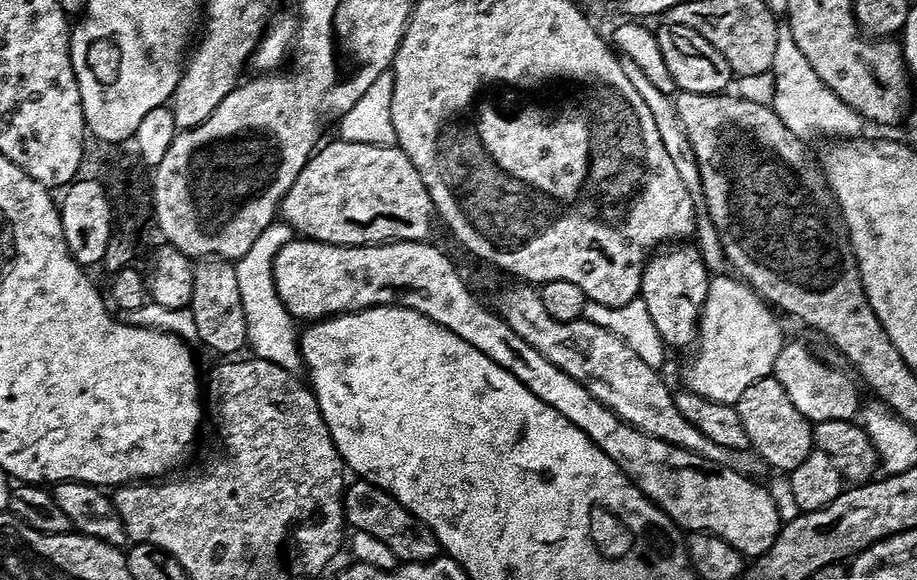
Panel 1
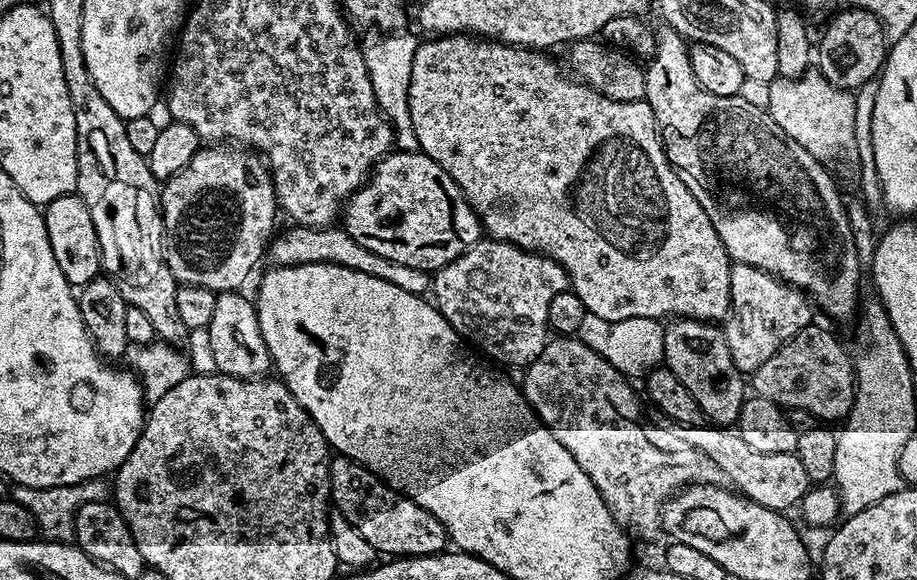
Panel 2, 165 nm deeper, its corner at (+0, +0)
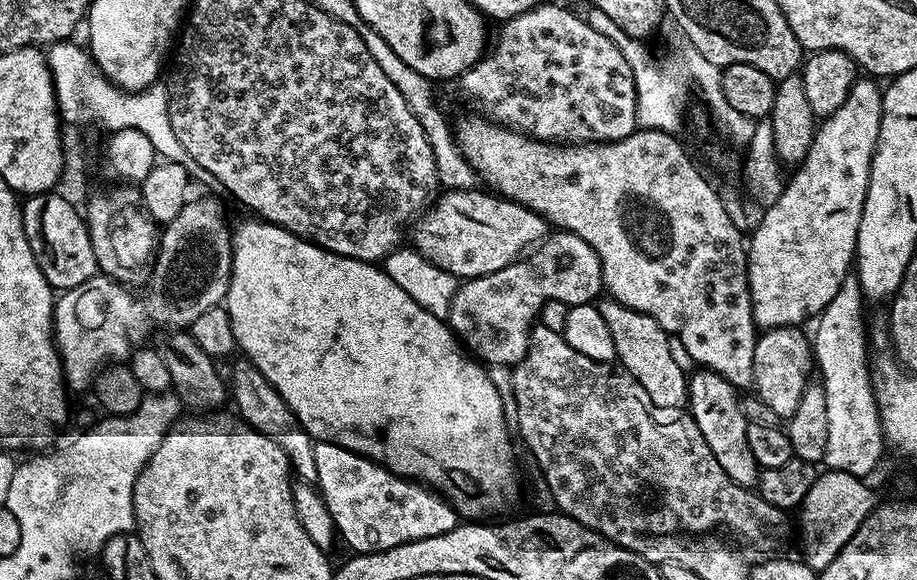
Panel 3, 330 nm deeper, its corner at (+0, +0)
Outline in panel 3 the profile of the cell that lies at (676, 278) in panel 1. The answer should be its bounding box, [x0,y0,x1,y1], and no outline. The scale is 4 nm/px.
[687,370,761,489]

